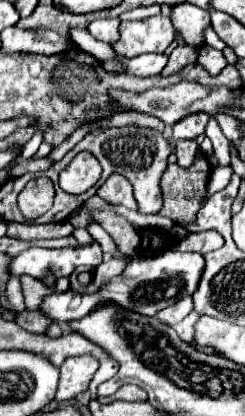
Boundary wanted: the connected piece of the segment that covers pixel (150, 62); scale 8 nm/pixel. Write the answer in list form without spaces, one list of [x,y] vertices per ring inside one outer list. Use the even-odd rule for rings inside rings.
[[[147,53],[147,55],[133,57],[133,59],[123,59],[123,57],[117,57],[117,59],[123,61],[123,65],[127,67],[127,73],[137,75],[137,77],[157,75],[167,65],[167,55],[163,53]]]

